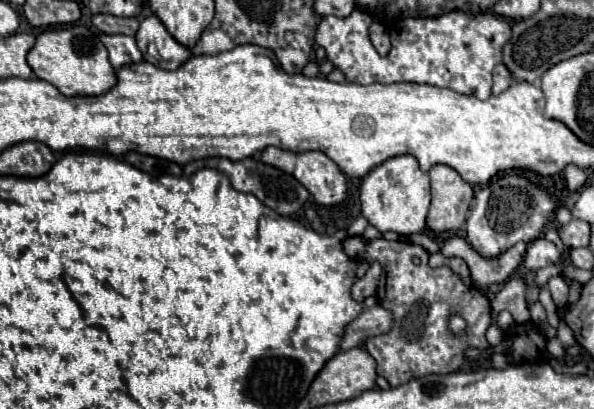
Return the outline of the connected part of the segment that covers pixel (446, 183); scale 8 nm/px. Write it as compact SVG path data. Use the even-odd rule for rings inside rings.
M437 164L429 170L431 206L427 226L433 232L459 230L465 224L473 188L449 166Z

